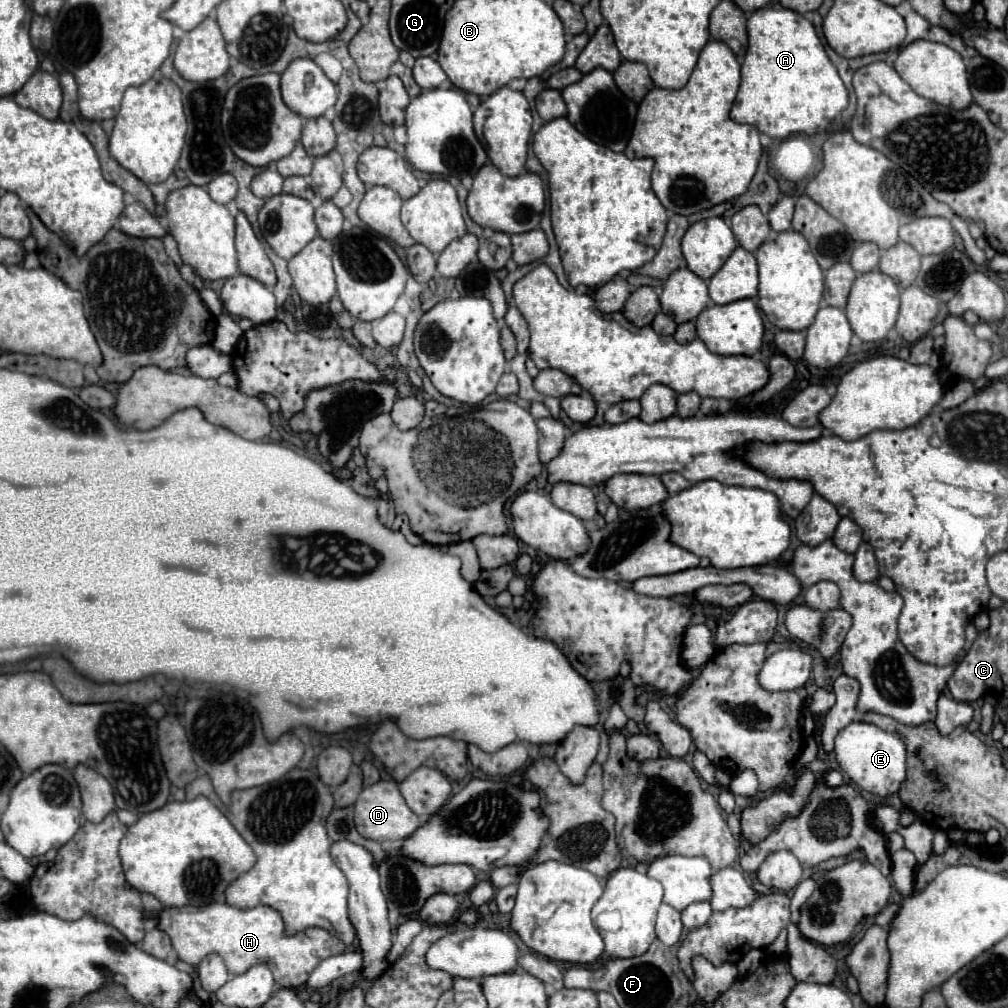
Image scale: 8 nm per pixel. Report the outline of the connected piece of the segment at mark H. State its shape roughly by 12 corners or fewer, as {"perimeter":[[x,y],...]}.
{"perimeter":[[259,905],[167,907],[161,931],[179,959],[217,953],[229,973],[267,965],[295,989],[341,939],[321,927],[285,935]]}

